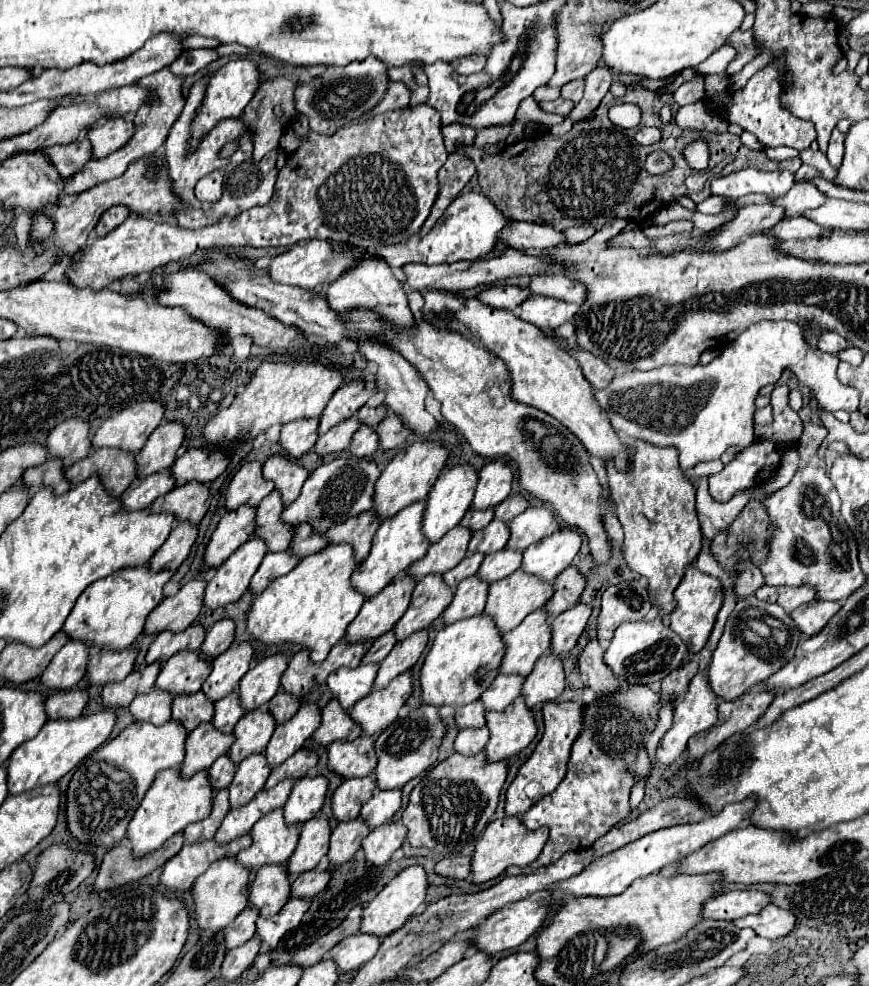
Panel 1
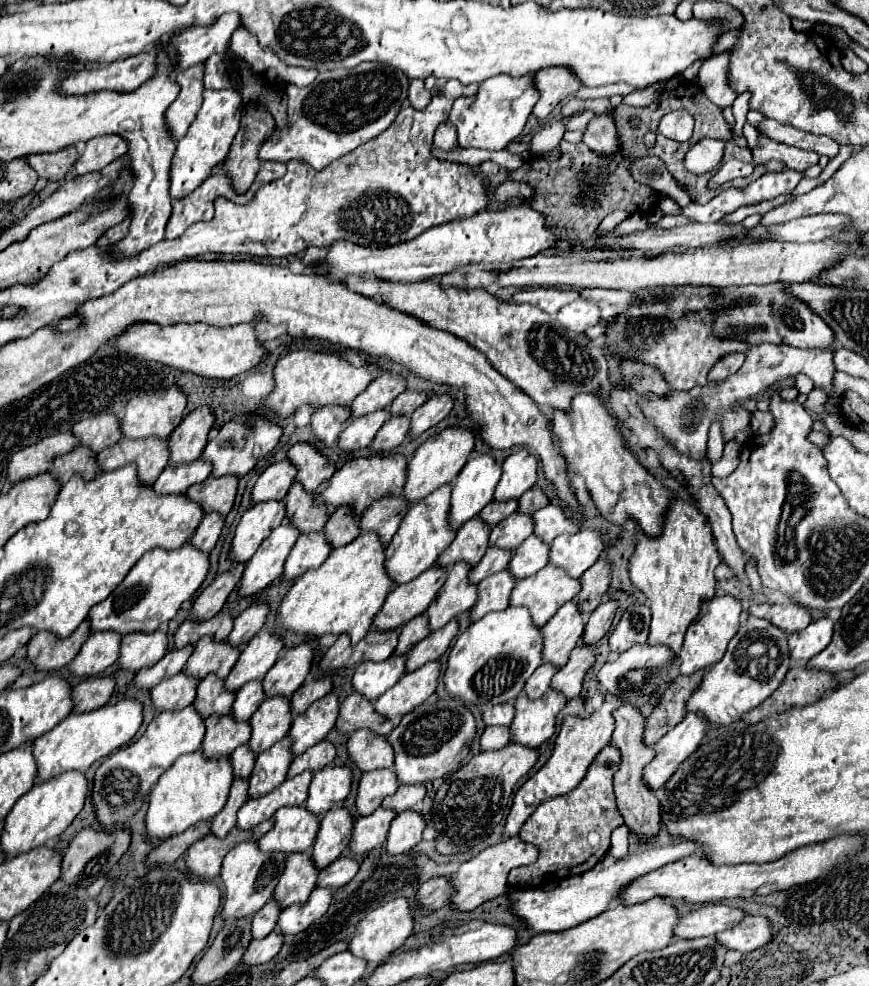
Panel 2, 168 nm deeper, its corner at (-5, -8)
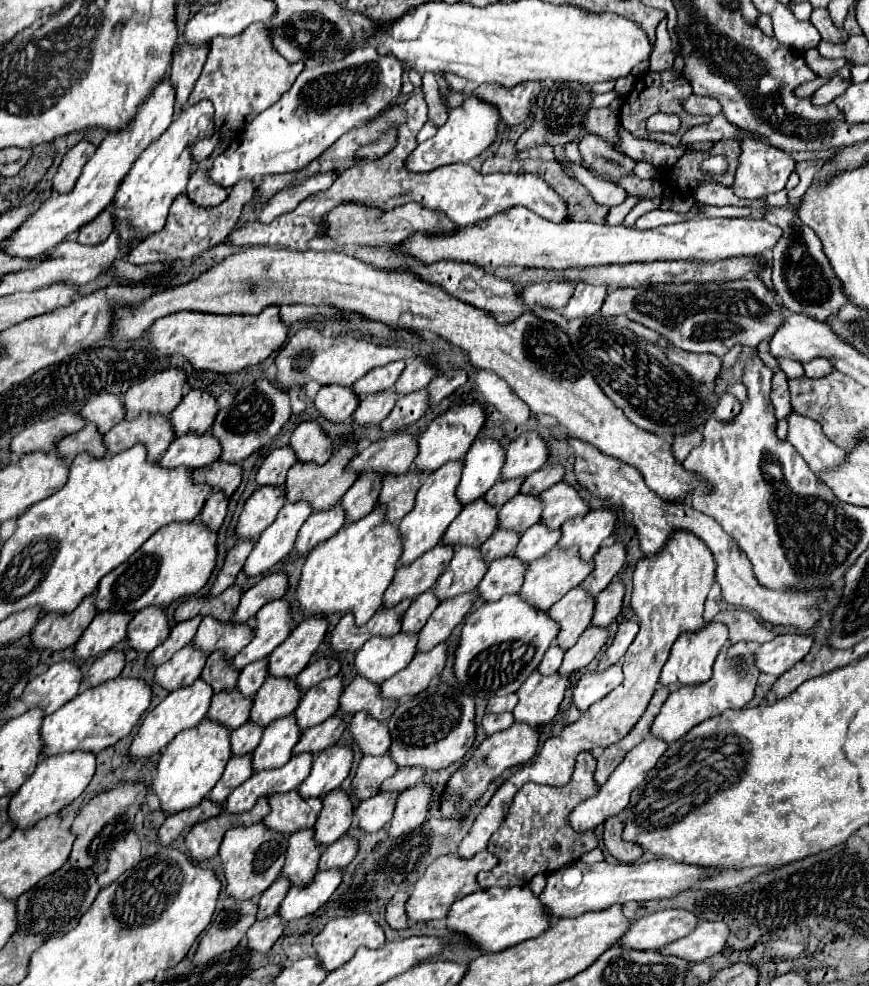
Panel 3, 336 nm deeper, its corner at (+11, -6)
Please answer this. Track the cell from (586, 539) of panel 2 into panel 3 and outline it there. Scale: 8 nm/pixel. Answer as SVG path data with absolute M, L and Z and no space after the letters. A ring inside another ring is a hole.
M604 506L588 512L584 518L568 520L560 528L562 536L558 540L558 548L568 550L576 546L580 560L592 560L604 538L612 534L614 522L616 522L616 512Z

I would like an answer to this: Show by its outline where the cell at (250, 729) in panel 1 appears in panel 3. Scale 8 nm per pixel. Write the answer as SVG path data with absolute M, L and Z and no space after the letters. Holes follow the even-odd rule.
M268 676L254 696L250 722L266 728L270 722L292 714L298 700L300 692L296 692L296 684L292 684L292 680Z

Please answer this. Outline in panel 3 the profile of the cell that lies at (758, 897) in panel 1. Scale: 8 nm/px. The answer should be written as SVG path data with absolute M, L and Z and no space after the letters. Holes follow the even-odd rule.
M660 910L632 924L620 946L636 950L660 950L678 938L688 936L700 918L690 910Z

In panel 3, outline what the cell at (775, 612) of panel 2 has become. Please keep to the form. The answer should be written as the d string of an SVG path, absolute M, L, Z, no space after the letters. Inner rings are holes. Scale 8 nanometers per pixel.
M728 608L716 614L718 622L724 622L730 628L730 640L732 642L756 642L756 644L764 644L768 640L772 640L776 636L774 630L766 628L760 620L756 620L756 616L752 616L752 612L744 610L744 608Z

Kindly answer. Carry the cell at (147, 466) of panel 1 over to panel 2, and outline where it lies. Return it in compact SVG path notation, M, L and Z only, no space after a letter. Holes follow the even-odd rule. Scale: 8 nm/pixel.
M208 406L192 410L170 436L170 464L186 464L198 458L208 442L208 432L214 426L214 412Z

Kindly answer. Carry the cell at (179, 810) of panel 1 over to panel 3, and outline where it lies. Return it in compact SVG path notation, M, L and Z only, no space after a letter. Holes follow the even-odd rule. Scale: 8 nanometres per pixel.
M206 718L196 728L190 728L188 732L180 732L180 736L176 736L164 748L150 788L158 796L160 810L166 816L194 808L208 796L212 786L220 780L226 762L230 760L228 736L230 736L228 730L224 730L220 724Z

